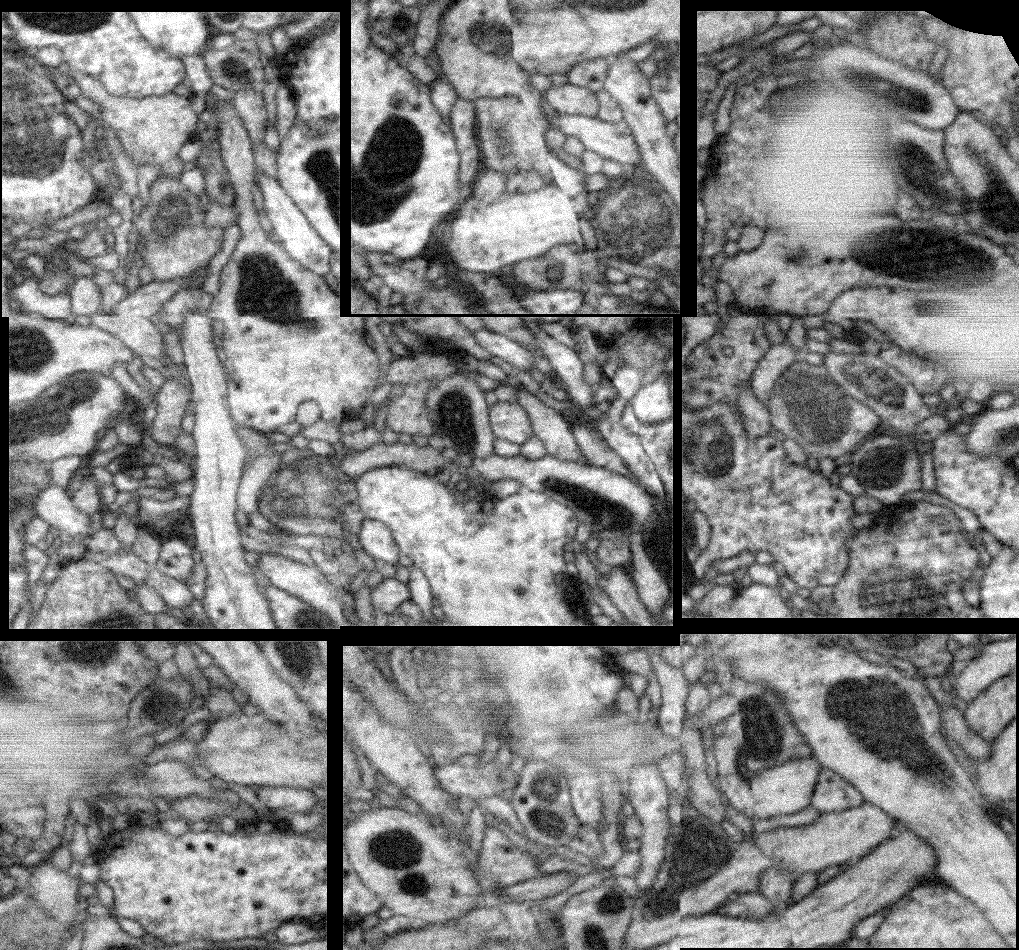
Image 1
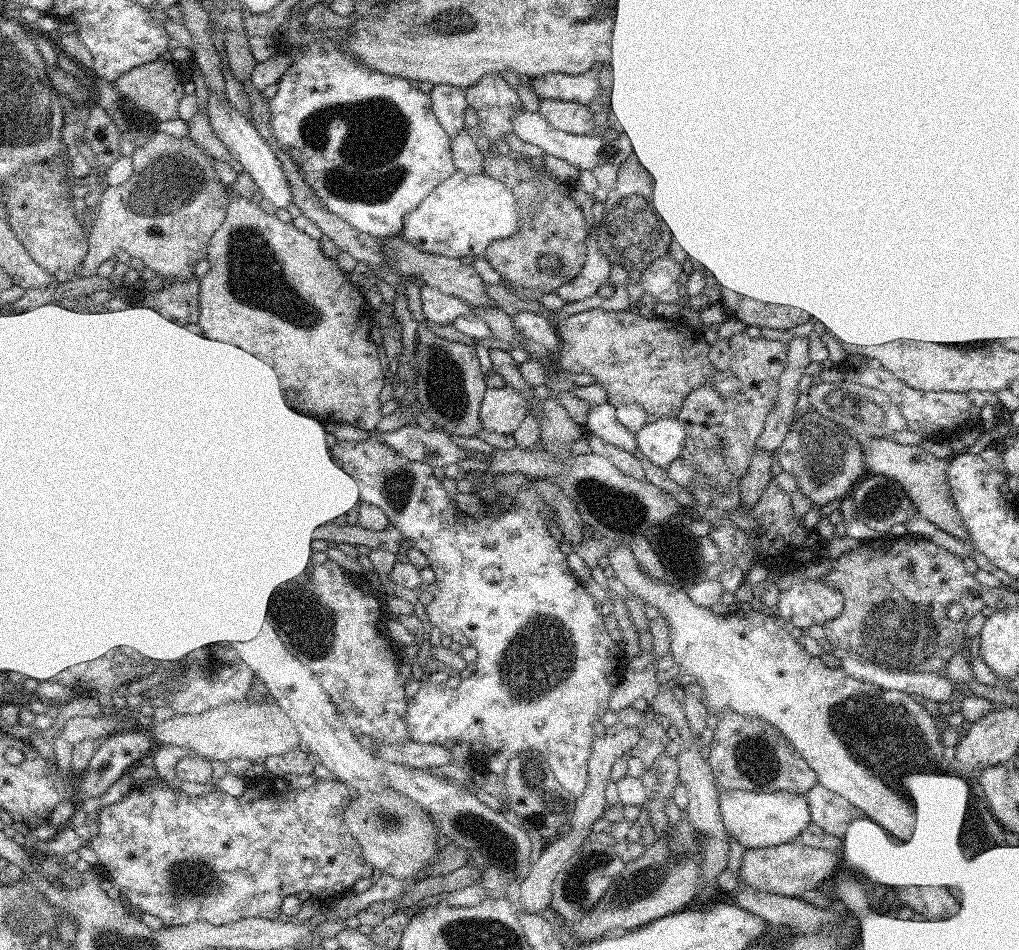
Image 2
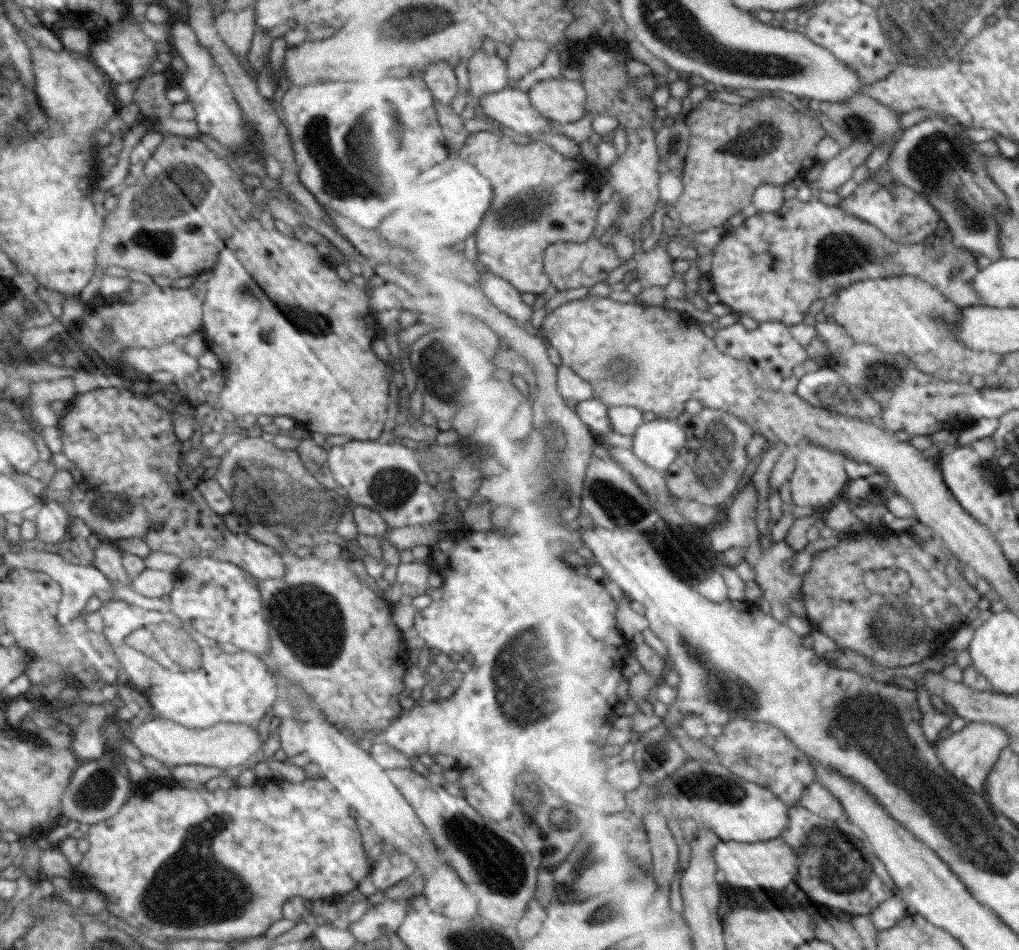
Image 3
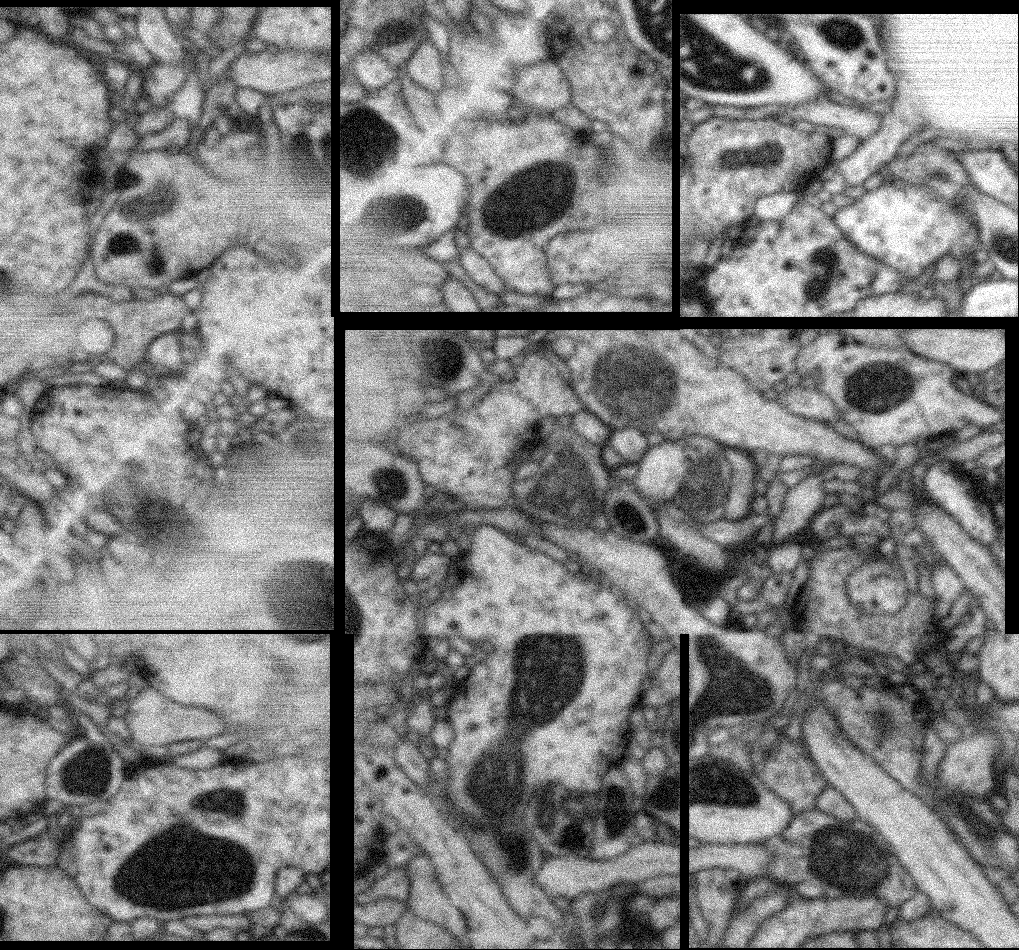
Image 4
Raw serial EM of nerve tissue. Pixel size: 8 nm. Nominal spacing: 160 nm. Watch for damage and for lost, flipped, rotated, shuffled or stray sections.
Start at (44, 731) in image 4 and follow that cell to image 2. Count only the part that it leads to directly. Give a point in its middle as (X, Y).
(30, 792)

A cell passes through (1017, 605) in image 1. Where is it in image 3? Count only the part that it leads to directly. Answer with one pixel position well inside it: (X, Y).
(999, 650)

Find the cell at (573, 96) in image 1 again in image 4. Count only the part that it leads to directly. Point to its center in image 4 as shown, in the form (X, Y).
(544, 87)

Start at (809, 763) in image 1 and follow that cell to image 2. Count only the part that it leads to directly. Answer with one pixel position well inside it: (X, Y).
(768, 819)

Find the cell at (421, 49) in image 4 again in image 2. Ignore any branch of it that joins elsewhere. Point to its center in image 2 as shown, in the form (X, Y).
(448, 102)

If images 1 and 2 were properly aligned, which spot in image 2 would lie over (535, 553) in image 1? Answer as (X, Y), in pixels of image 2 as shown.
(536, 544)

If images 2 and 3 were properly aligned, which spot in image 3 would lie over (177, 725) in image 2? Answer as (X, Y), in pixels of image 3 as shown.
(179, 732)

